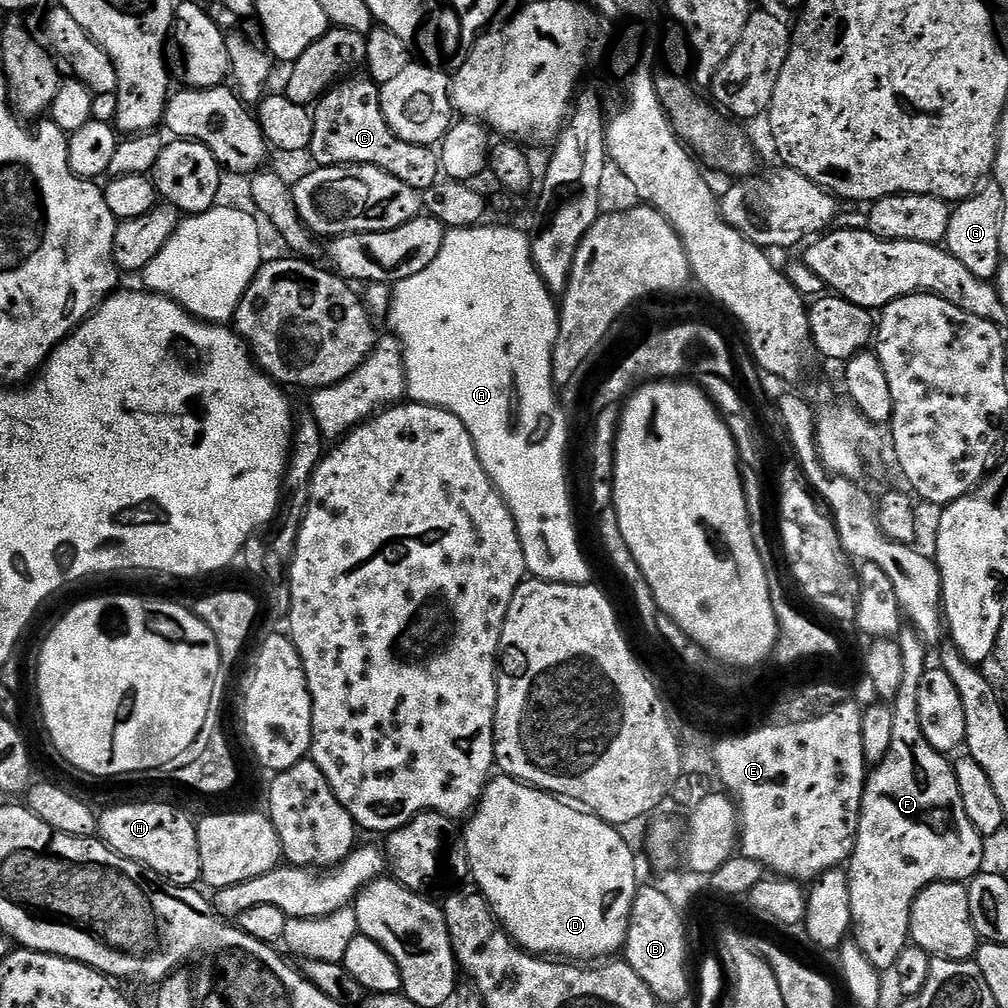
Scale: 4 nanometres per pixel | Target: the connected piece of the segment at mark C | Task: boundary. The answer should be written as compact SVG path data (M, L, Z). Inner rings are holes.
M370 78L363 79L345 79L315 101L311 109L312 137L307 151L316 159L319 167L335 168L337 164L378 166L386 170L386 174L394 174L398 182L406 182L406 186L423 194L427 188L434 187L442 176L437 149L398 138L398 134L390 130L380 109L381 85Z

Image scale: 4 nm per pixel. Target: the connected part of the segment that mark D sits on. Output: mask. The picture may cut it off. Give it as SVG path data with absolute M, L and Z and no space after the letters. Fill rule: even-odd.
M496 774L489 779L480 795L480 802L474 811L467 817L468 825L464 828L464 852L468 855L468 868L472 871L471 883L486 898L488 907L497 922L507 932L513 942L520 945L525 952L537 956L552 958L567 958L572 962L600 962L605 958L612 958L623 949L627 936L628 919L631 906L635 900L638 889L636 882L636 856L632 853L630 845L624 841L624 836L619 827L607 824L590 812L581 810L571 803L565 802L561 797L544 792L541 788L533 788L530 784L522 784L513 780L511 776Z

